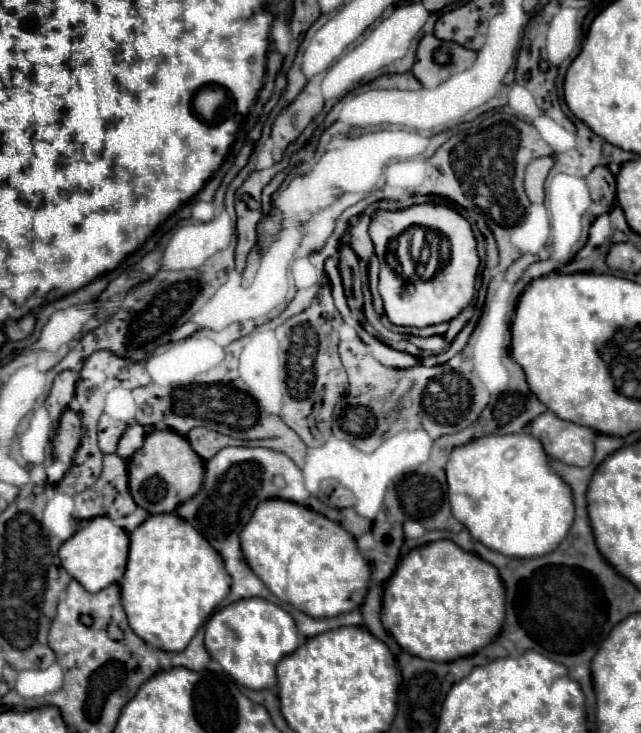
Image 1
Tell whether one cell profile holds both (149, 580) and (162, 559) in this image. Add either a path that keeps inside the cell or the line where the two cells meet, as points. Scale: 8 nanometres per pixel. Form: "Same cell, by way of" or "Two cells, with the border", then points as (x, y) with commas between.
Same cell, by way of (157, 569)

